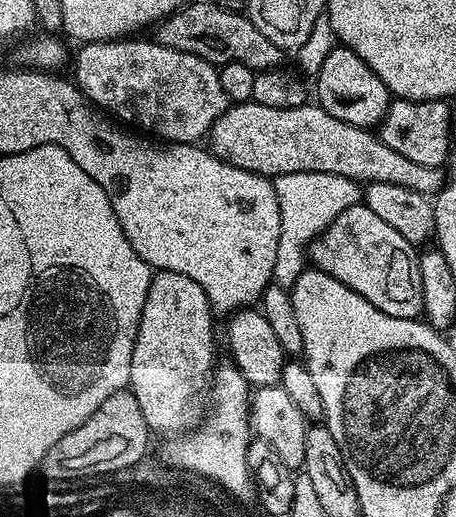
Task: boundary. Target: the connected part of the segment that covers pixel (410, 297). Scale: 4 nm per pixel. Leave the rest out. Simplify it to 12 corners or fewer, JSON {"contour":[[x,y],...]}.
{"contour":[[366,204],[345,208],[309,262],[373,308],[423,314],[416,247]]}

